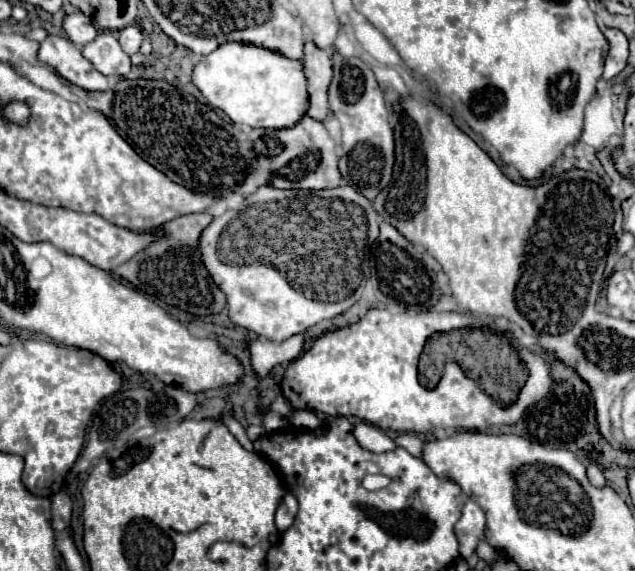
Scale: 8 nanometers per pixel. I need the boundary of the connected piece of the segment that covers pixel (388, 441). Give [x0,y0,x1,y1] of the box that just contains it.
[355,423,397,453]

